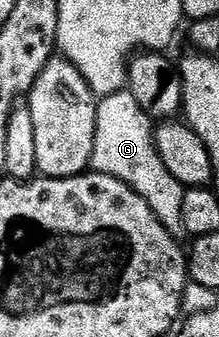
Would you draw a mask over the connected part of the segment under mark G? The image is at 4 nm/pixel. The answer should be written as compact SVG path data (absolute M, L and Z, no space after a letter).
M128 90L107 94L97 101L95 150L91 154L91 168L92 171L111 174L127 182L144 198L147 206L151 206L151 210L159 218L159 222L163 222L168 232L185 232L183 194L186 187L163 164L163 158L159 156L157 149L154 121Z

